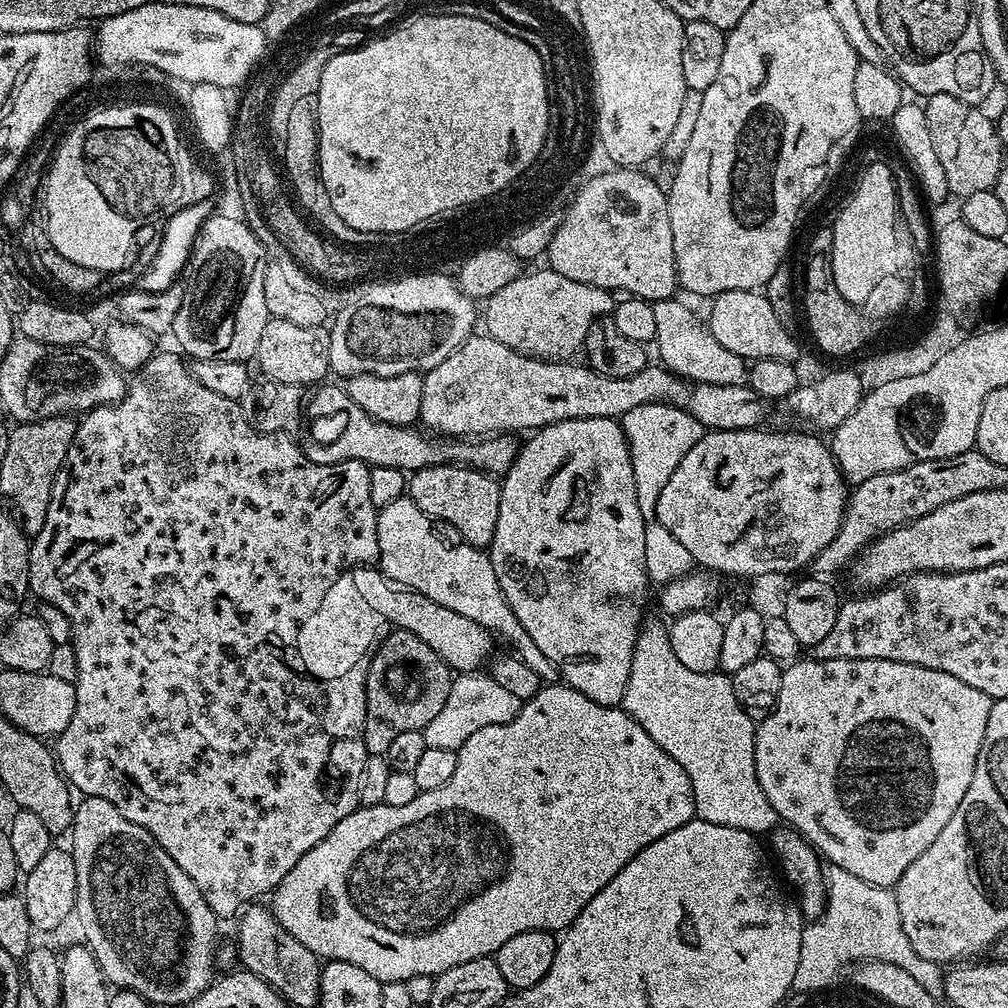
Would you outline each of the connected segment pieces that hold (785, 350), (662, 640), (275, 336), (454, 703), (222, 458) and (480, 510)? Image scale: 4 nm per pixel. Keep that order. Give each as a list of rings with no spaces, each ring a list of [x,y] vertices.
[[[730,290],[720,293],[711,304],[712,313],[706,316],[708,329],[714,338],[718,338],[718,342],[722,342],[722,346],[726,346],[726,350],[730,350],[730,354],[738,354],[745,362],[766,358],[799,361],[800,344],[795,340],[796,336],[778,322],[763,291]]]
[[[652,618],[645,619],[640,630],[640,636],[636,640],[634,654],[630,662],[630,678],[626,682],[622,707],[630,718],[634,718],[634,722],[638,722],[638,726],[642,726],[642,730],[646,730],[646,734],[650,734],[650,738],[654,738],[654,742],[658,742],[658,746],[662,746],[662,750],[666,750],[666,754],[670,754],[670,758],[674,758],[674,762],[678,762],[678,766],[682,766],[682,770],[686,770],[686,774],[690,778],[690,786],[694,790],[694,806],[696,807],[696,816],[699,819],[714,822],[714,826],[734,826],[738,830],[746,830],[753,834],[761,834],[760,832],[768,834],[777,827],[778,817],[774,806],[770,806],[770,798],[766,798],[766,794],[762,794],[762,786],[758,786],[758,774],[754,762],[756,724],[752,717],[745,714],[744,707],[740,705],[738,698],[734,698],[731,675],[717,674],[716,672],[694,674],[694,670],[686,670],[686,666],[682,666],[682,662],[678,662],[674,650],[670,650],[668,628],[665,625],[660,625],[658,621],[652,620]]]
[[[269,318],[266,327],[262,330],[262,338],[258,341],[254,364],[257,364],[264,371],[263,375],[270,380],[290,382],[301,386],[319,385],[325,379],[323,376],[329,375],[330,372],[330,338],[328,333],[329,329],[324,326],[319,328],[297,326],[295,322]]]
[[[480,670],[461,672],[452,681],[446,706],[442,706],[438,715],[422,729],[426,746],[438,750],[461,748],[470,734],[475,734],[485,726],[510,722],[520,713],[521,703],[515,694],[509,694],[499,682],[494,682],[491,674]]]
[[[157,351],[142,367],[135,369],[133,376],[136,377],[133,380],[131,377],[127,381],[124,397],[116,404],[103,404],[101,408],[94,408],[90,412],[83,413],[82,419],[76,425],[74,442],[70,442],[70,450],[56,475],[50,506],[46,510],[46,522],[42,530],[38,530],[38,534],[30,540],[28,586],[33,597],[41,596],[39,599],[43,603],[58,606],[58,610],[62,610],[62,614],[70,618],[71,646],[74,654],[78,654],[74,718],[70,718],[70,726],[66,726],[66,730],[54,740],[54,755],[65,780],[77,793],[80,791],[80,794],[84,796],[97,796],[106,798],[106,802],[114,802],[114,806],[124,816],[136,816],[140,811],[146,812],[140,817],[145,828],[156,838],[158,846],[162,846],[162,850],[166,850],[166,854],[170,854],[170,858],[174,858],[174,862],[182,866],[182,870],[186,870],[194,886],[198,886],[202,898],[206,898],[212,913],[217,918],[232,915],[235,917],[245,906],[259,901],[261,899],[259,896],[267,897],[275,892],[282,878],[290,874],[290,870],[298,863],[298,858],[306,854],[306,850],[318,846],[318,842],[322,842],[322,838],[326,838],[326,834],[330,834],[330,830],[334,830],[334,826],[338,826],[338,822],[342,822],[346,814],[355,812],[361,807],[360,783],[369,758],[364,745],[364,727],[366,726],[366,686],[364,683],[369,672],[371,660],[369,654],[375,651],[377,646],[383,644],[392,627],[381,613],[376,612],[371,605],[367,604],[367,601],[360,596],[360,588],[355,588],[354,585],[354,572],[372,572],[379,567],[380,563],[378,526],[376,525],[378,510],[374,502],[370,502],[372,468],[363,464],[361,460],[347,460],[341,464],[315,464],[310,462],[310,458],[304,456],[303,447],[299,443],[296,445],[294,441],[288,440],[292,438],[287,435],[269,434],[259,432],[257,428],[251,428],[237,401],[222,398],[222,394],[214,394],[214,390],[206,390],[206,386],[199,384],[192,375],[192,369],[186,363],[185,357],[173,352]]]
[[[430,464],[407,477],[406,496],[433,521],[449,524],[463,543],[487,549],[494,538],[494,530],[498,530],[500,485],[495,475],[463,464]]]

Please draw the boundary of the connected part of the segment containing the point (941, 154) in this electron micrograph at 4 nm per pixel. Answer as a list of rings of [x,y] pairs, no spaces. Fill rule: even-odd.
[[[950,94],[929,96],[923,101],[923,106],[930,139],[934,141],[934,151],[942,161],[949,193],[953,197],[963,198],[978,194],[978,190],[993,191],[1006,156],[1005,149],[1000,147],[993,117],[988,117],[983,107],[968,104]]]

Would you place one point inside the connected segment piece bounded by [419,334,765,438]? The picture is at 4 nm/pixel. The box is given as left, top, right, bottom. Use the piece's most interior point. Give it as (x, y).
(485, 388)

